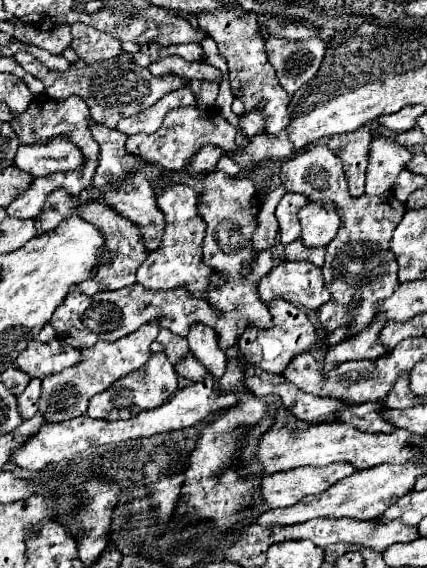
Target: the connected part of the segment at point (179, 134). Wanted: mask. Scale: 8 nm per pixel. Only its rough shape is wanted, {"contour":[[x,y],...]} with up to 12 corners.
{"contour":[[173,109],[127,153],[177,173],[201,147],[223,149],[215,171],[237,175],[237,129],[217,111]]}

